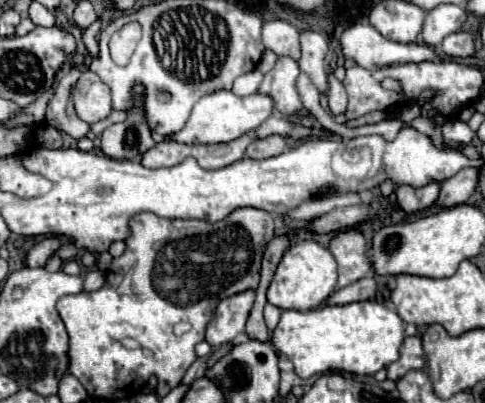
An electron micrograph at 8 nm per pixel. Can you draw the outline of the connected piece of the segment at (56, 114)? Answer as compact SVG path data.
M73 67L65 75L59 77L55 95L51 97L51 101L47 105L47 113L45 113L47 125L71 135L77 141L83 139L91 131L91 125L87 125L85 121L81 121L77 117L77 113L73 111L73 103L71 103L71 89L77 83L79 75L81 75L81 69Z

